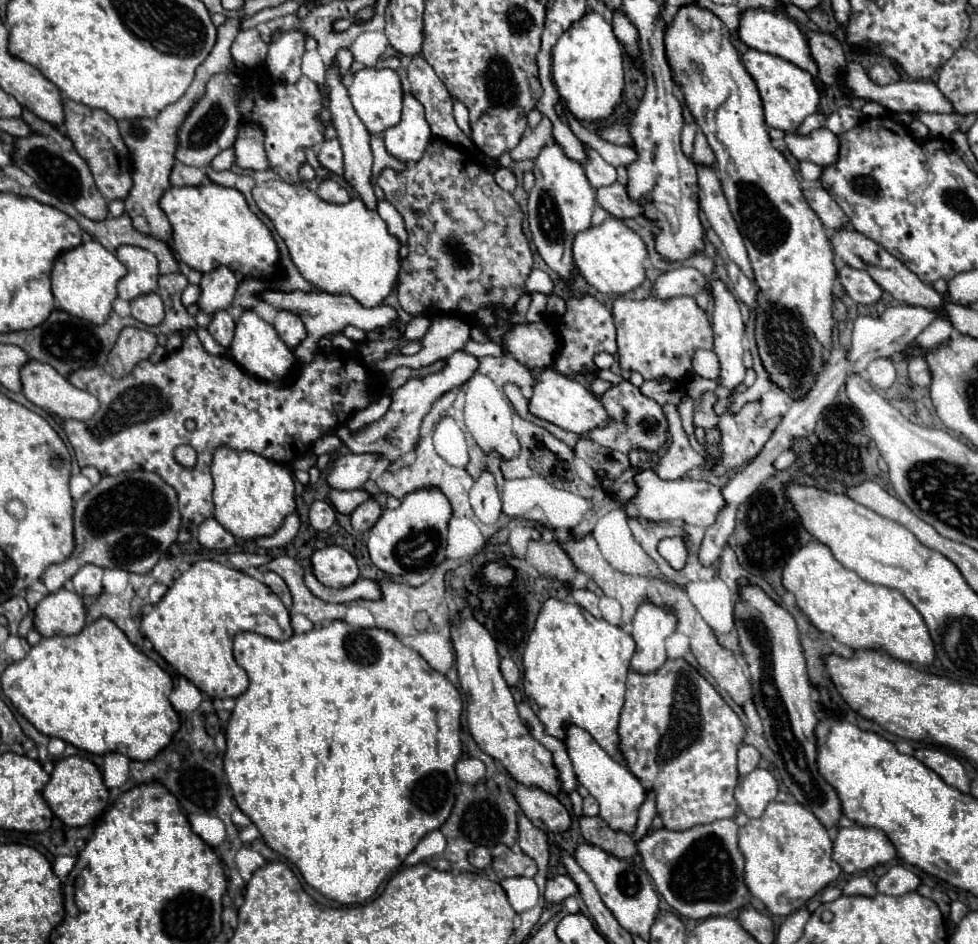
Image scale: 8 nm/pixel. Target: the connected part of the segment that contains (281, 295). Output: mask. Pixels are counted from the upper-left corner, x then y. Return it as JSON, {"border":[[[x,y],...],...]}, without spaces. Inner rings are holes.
{"border":[[[264,290],[262,294],[258,294],[258,298],[270,306],[274,306],[276,310],[290,310],[294,314],[298,314],[306,326],[306,338],[294,348],[294,356],[298,362],[310,362],[312,356],[316,354],[318,348],[318,340],[322,336],[328,334],[336,334],[342,332],[346,326],[356,326],[364,332],[370,330],[378,330],[378,328],[388,328],[394,320],[396,320],[396,310],[390,306],[376,306],[376,308],[364,308],[360,306],[354,298],[350,296],[342,296],[342,294],[328,294],[328,292],[320,292],[320,290],[312,290],[312,292],[302,292],[302,290],[294,290],[294,292],[282,292],[282,290]]]}

